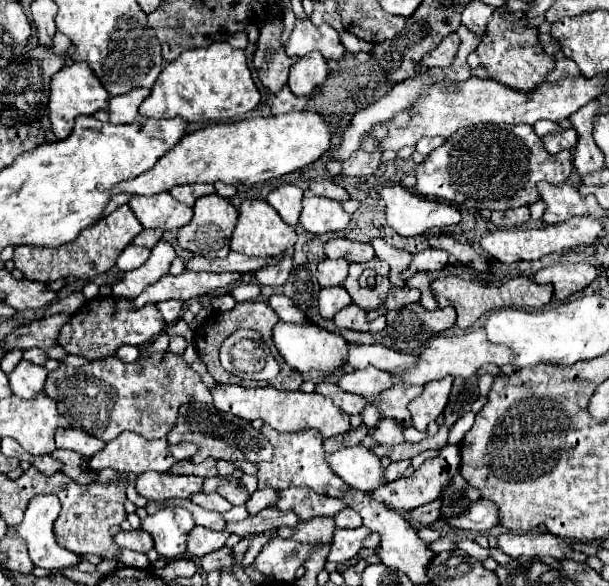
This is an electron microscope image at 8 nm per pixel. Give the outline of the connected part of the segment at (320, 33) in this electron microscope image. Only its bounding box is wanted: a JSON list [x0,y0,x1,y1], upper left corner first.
[285,17,345,59]

